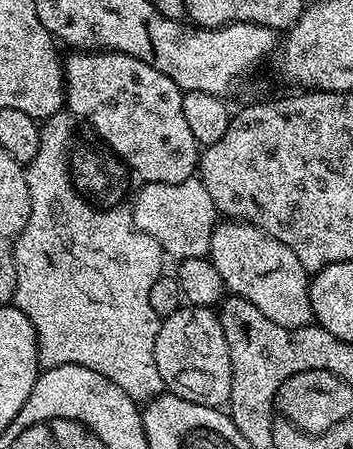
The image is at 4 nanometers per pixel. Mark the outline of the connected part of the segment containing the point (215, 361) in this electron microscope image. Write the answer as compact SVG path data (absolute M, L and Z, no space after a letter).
M183 304L162 319L157 332L155 359L164 387L178 398L216 408L230 403L229 344L225 344L225 332L221 332L221 324L214 309Z

